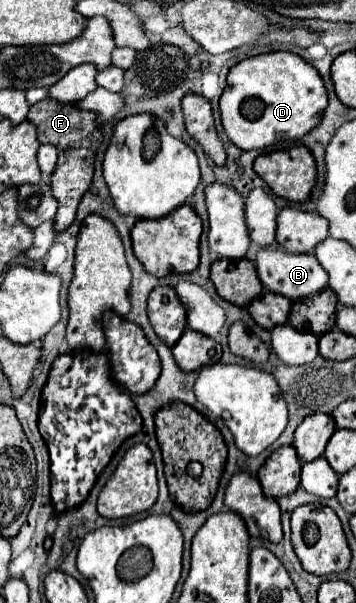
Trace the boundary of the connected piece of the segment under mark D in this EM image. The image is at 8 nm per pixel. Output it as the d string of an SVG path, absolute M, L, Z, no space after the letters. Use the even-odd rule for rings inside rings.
M290 51L240 61L230 69L226 89L220 97L224 131L242 151L266 149L282 141L298 141L320 123L326 107L326 89L318 71Z

